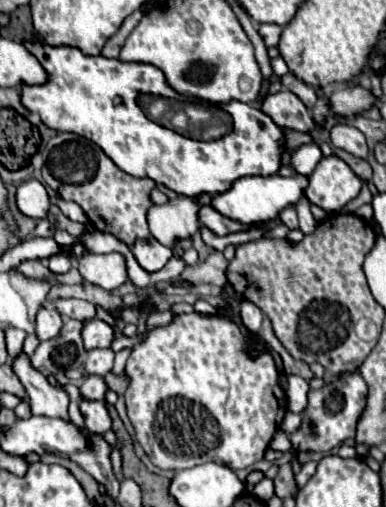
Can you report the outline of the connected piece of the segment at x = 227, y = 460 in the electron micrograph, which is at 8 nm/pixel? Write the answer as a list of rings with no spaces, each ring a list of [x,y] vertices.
[[[176,314],[170,324],[146,330],[144,340],[130,352],[126,376],[130,382],[124,396],[128,418],[136,430],[134,438],[160,470],[182,470],[200,462],[216,462],[232,470],[248,468],[264,458],[288,410],[274,358],[264,354],[256,362],[244,362],[244,354],[240,354],[240,328],[222,314]]]

